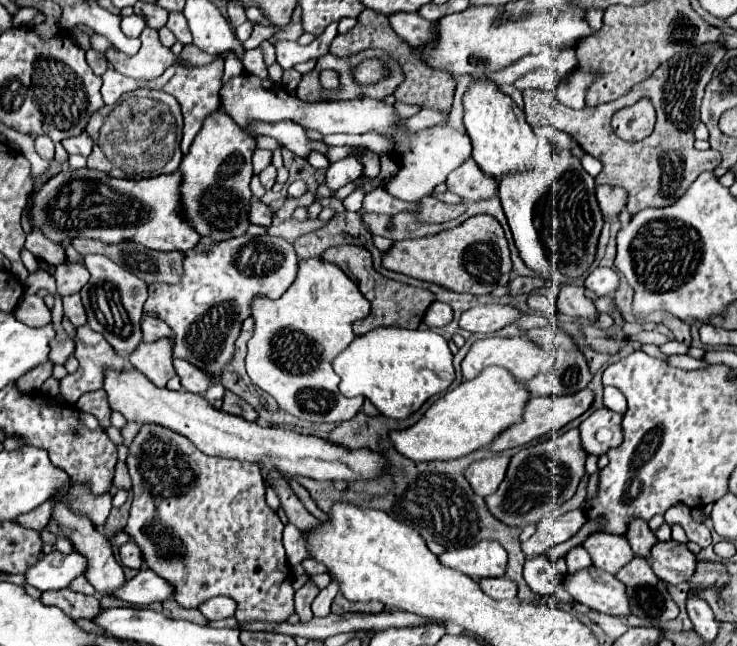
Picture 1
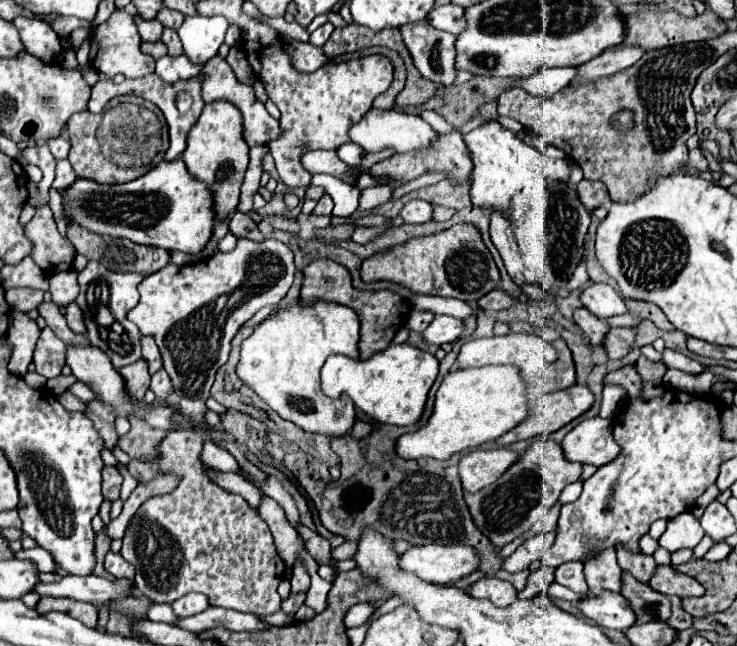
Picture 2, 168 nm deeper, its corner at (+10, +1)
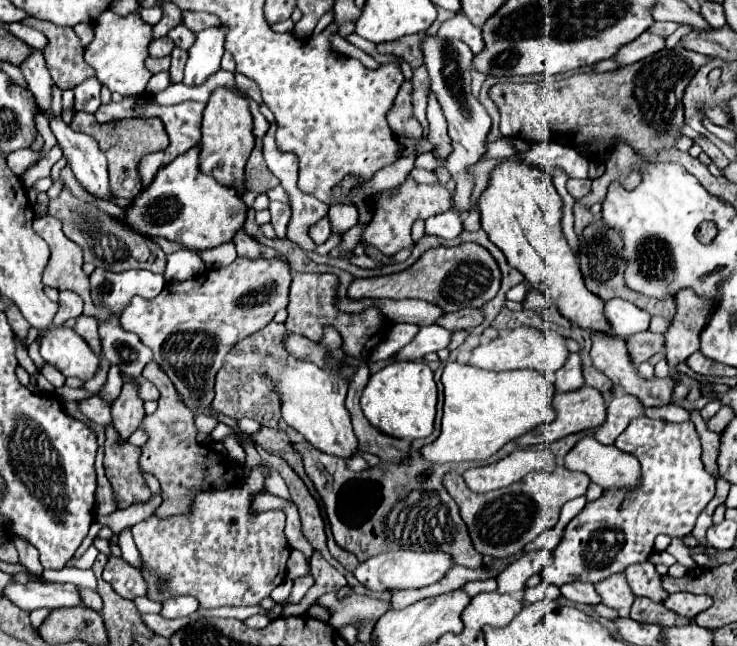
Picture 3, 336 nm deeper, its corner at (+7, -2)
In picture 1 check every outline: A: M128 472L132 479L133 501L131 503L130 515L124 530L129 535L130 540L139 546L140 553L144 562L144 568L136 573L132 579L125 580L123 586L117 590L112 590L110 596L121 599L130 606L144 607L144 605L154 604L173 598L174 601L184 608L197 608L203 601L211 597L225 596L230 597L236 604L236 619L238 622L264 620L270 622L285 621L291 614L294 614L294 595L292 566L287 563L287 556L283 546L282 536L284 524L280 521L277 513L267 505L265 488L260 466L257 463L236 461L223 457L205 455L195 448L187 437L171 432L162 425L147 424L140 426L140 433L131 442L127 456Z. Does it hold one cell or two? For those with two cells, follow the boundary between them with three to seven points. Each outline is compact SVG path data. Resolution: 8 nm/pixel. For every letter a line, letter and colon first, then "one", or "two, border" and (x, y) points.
A: two, border (145, 567), (158, 574), (171, 587), (172, 597)

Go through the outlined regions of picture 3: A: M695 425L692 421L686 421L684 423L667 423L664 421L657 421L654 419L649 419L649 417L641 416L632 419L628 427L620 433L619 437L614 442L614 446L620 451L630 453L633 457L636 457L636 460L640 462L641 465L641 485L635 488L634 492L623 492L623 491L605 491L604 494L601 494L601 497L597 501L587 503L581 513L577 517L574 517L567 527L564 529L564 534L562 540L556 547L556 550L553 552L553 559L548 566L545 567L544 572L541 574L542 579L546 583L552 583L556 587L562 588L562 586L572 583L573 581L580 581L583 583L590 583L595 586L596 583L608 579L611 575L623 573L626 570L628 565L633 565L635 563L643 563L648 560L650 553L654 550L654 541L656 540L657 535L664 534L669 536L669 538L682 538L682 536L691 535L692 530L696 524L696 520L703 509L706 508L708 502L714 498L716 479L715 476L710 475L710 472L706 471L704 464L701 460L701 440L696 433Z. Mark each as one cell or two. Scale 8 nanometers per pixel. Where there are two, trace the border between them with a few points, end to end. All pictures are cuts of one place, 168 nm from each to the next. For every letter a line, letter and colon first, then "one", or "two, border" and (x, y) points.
A: one

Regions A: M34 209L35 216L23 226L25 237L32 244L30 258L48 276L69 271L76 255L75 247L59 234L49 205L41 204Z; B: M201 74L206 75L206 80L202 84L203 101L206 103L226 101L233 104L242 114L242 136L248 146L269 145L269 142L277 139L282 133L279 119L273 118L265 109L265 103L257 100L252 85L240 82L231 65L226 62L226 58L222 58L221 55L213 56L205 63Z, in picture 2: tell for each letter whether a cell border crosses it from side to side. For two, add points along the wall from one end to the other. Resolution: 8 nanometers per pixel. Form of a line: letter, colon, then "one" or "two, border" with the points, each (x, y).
A: one
B: one

